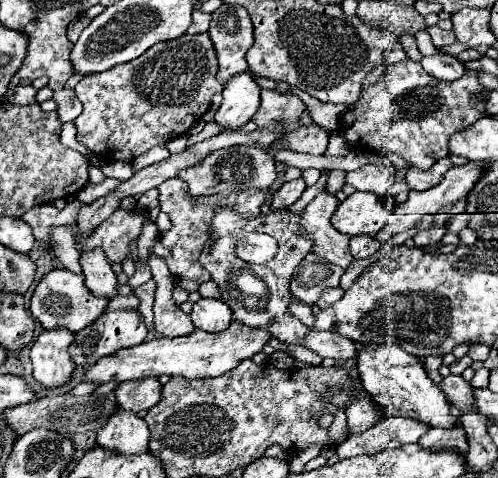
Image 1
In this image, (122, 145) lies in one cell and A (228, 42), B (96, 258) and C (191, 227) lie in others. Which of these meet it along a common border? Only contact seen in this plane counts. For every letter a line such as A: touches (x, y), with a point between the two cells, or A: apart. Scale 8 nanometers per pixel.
A: touches (216, 57)
B: apart
C: apart

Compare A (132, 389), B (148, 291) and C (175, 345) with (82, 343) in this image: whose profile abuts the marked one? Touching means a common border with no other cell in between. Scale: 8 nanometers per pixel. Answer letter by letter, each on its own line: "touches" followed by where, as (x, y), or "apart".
A: apart
B: touches (143, 320)
C: touches (115, 353)

